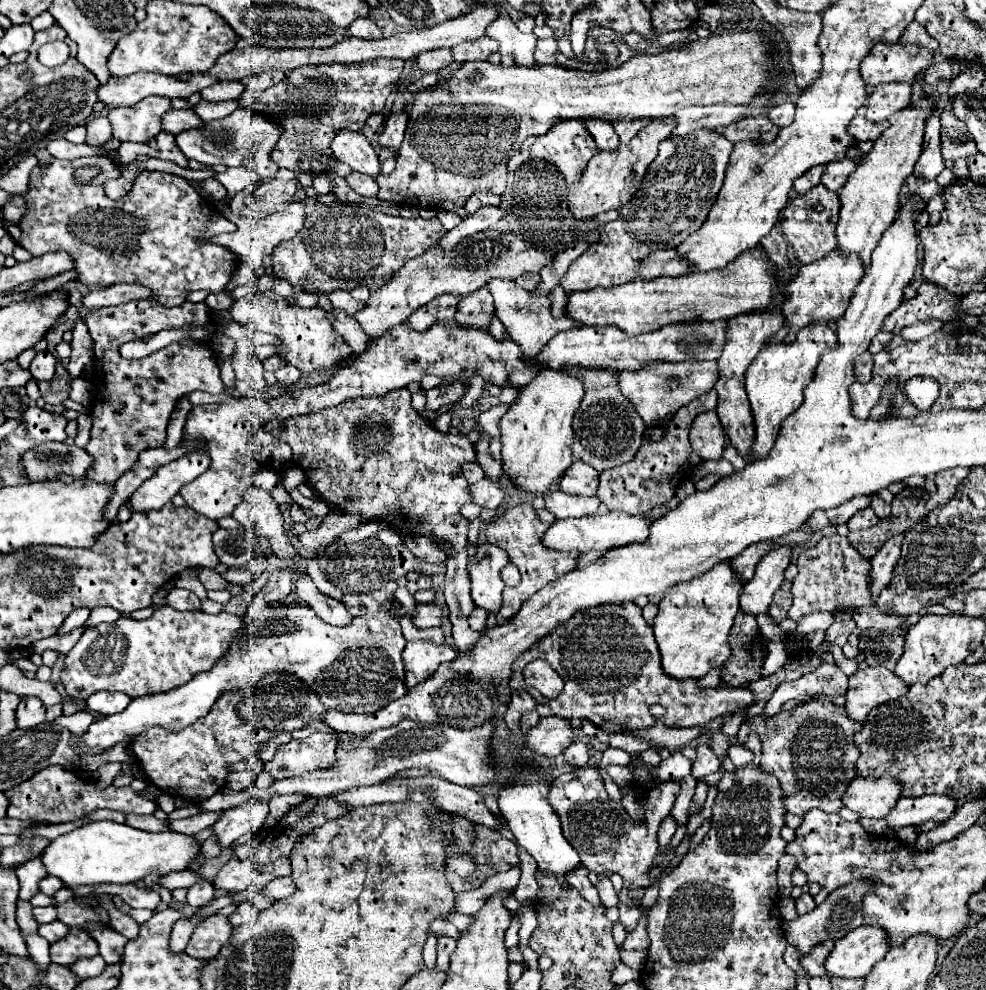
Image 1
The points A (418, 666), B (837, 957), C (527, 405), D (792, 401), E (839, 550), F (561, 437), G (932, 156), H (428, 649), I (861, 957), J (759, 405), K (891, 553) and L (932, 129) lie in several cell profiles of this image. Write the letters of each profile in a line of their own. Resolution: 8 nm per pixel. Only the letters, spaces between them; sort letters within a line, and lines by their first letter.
A H
B I
C F
D J
E
G L
K

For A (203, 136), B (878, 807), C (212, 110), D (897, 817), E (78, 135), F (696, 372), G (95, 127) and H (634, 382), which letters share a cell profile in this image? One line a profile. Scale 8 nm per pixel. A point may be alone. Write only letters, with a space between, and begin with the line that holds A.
A
B
C
D
E
F H
G

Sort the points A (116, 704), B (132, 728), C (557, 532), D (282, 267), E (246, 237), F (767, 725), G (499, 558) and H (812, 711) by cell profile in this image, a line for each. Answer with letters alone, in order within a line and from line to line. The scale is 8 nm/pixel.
A
B
C
D
E
F H
G

